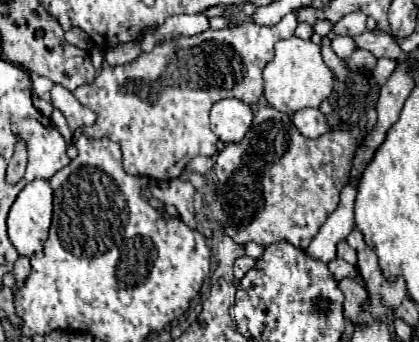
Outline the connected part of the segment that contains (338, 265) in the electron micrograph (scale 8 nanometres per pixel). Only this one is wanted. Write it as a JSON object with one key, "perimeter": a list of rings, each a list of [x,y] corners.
{"perimeter":[[[340,258],[332,260],[332,262],[328,264],[328,268],[330,268],[330,274],[332,274],[332,278],[334,278],[336,282],[340,282],[340,280],[344,280],[344,278],[356,278],[356,276],[360,274],[356,266],[352,266],[352,264],[348,264],[348,262],[340,260]]]}

